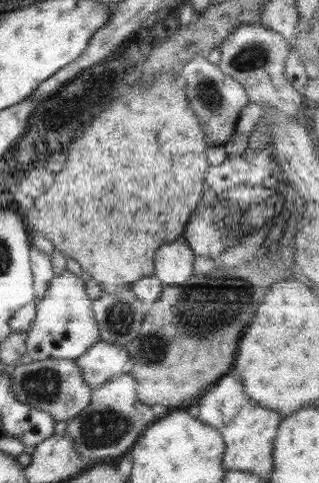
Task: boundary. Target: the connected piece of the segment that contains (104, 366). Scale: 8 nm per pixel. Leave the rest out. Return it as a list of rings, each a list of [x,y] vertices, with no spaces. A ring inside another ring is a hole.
[[[98,341],[76,358],[84,382],[92,389],[108,379],[129,372],[130,358],[124,345]]]

